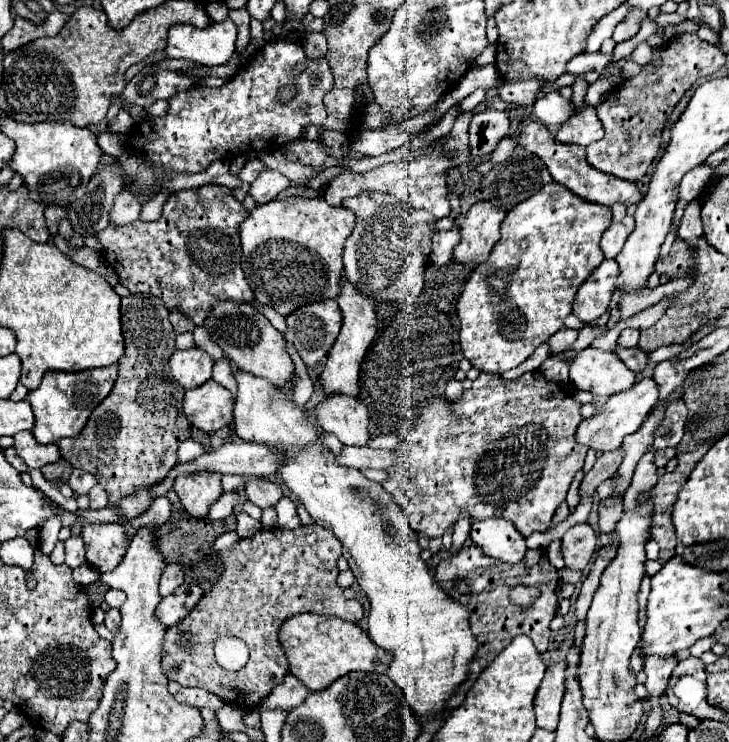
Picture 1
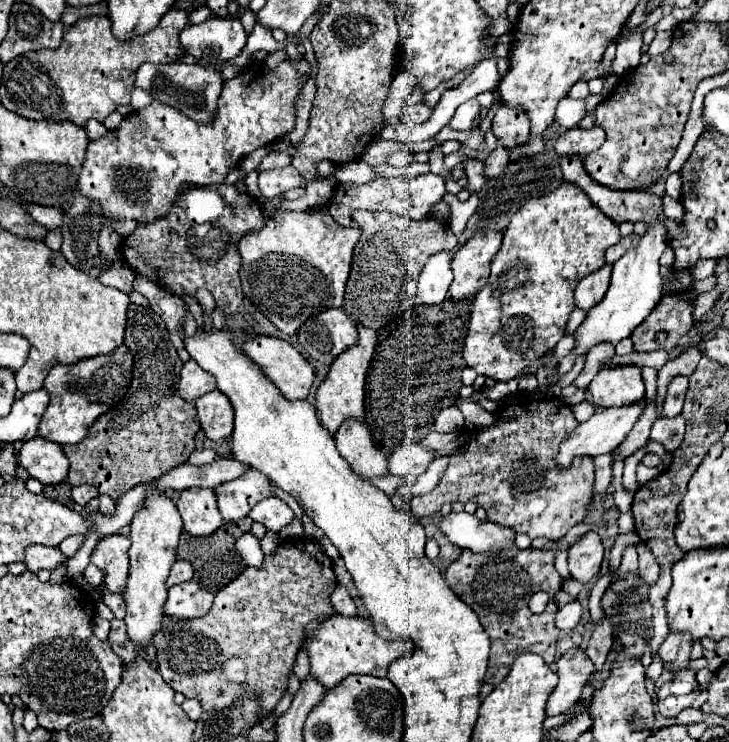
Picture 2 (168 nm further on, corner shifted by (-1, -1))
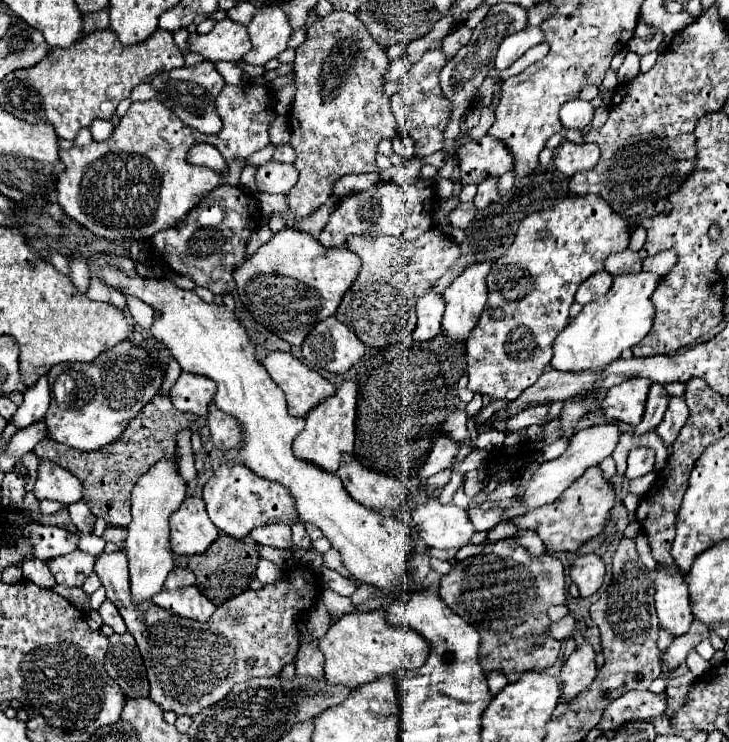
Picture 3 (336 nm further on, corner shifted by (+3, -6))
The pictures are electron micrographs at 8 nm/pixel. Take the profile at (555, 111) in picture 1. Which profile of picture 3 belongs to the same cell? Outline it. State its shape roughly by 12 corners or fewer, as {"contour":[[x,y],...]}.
{"contour":[[569,100],[561,106],[565,128],[585,130],[595,106],[585,100]]}

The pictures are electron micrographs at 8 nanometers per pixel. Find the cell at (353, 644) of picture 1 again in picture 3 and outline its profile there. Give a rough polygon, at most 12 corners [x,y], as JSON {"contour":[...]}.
{"contour":[[385,610],[343,614],[319,640],[325,678],[357,688],[421,668],[429,642]]}

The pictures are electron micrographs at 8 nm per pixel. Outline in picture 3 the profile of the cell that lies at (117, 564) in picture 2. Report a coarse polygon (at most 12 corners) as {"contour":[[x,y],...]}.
{"contour":[[127,556],[95,572],[139,646],[149,698],[191,718],[233,684],[277,676],[299,612],[299,566],[211,620],[133,604]]}

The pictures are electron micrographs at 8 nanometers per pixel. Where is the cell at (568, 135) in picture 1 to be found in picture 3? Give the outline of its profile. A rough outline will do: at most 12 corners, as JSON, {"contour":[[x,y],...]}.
{"contour":[[563,142],[555,168],[567,178],[593,170],[599,146]]}

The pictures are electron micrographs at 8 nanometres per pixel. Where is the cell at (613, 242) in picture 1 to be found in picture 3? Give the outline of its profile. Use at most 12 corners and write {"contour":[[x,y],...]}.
{"contour":[[633,250],[611,254],[605,270],[611,276],[641,272],[641,258]]}

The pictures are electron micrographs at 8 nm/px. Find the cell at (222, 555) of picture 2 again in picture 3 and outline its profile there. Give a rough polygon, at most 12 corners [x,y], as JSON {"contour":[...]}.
{"contour":[[221,534],[205,554],[175,558],[197,588],[223,604],[249,588],[253,538]]}

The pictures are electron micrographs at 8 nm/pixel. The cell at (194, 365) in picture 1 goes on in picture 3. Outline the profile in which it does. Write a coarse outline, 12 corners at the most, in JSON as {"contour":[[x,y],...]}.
{"contour":[[181,372],[171,402],[181,412],[207,416],[217,386]]}

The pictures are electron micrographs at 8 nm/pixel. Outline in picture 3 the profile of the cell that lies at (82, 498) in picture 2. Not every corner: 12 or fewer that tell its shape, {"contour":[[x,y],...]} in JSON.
{"contour":[[85,502],[69,506],[71,522],[79,532],[91,534],[95,516]]}

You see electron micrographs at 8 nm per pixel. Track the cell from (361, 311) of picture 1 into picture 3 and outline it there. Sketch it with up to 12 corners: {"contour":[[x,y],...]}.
{"contour":[[357,382],[305,418],[295,456],[335,474],[353,454]]}

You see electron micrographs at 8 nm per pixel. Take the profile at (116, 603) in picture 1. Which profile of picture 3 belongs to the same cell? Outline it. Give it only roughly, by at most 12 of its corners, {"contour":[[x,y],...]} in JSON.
{"contour":[[105,600],[99,608],[103,622],[117,634],[127,632],[117,608]]}

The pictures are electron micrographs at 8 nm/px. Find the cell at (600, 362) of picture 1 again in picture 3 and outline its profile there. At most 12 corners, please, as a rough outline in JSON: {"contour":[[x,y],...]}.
{"contour":[[651,382],[613,386],[601,402],[605,416],[637,426]]}

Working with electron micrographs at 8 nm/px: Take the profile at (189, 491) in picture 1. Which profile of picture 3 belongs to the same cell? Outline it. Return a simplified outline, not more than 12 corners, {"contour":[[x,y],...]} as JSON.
{"contour":[[201,496],[169,526],[173,556],[203,554],[219,536]]}

